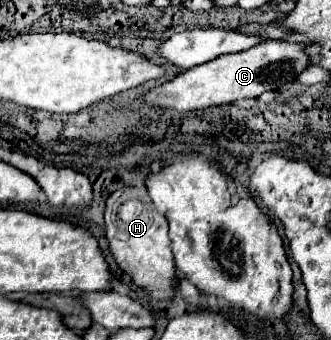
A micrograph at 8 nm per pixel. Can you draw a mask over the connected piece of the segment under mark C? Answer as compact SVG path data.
M266 39L244 53L218 57L216 61L208 61L200 67L180 73L176 79L144 95L144 101L168 109L178 109L178 111L194 111L194 109L206 109L222 103L236 103L238 99L258 97L264 91L278 91L282 85L288 83L288 73L292 83L304 69L308 69L308 65L310 65L310 57L306 53L304 43Z

